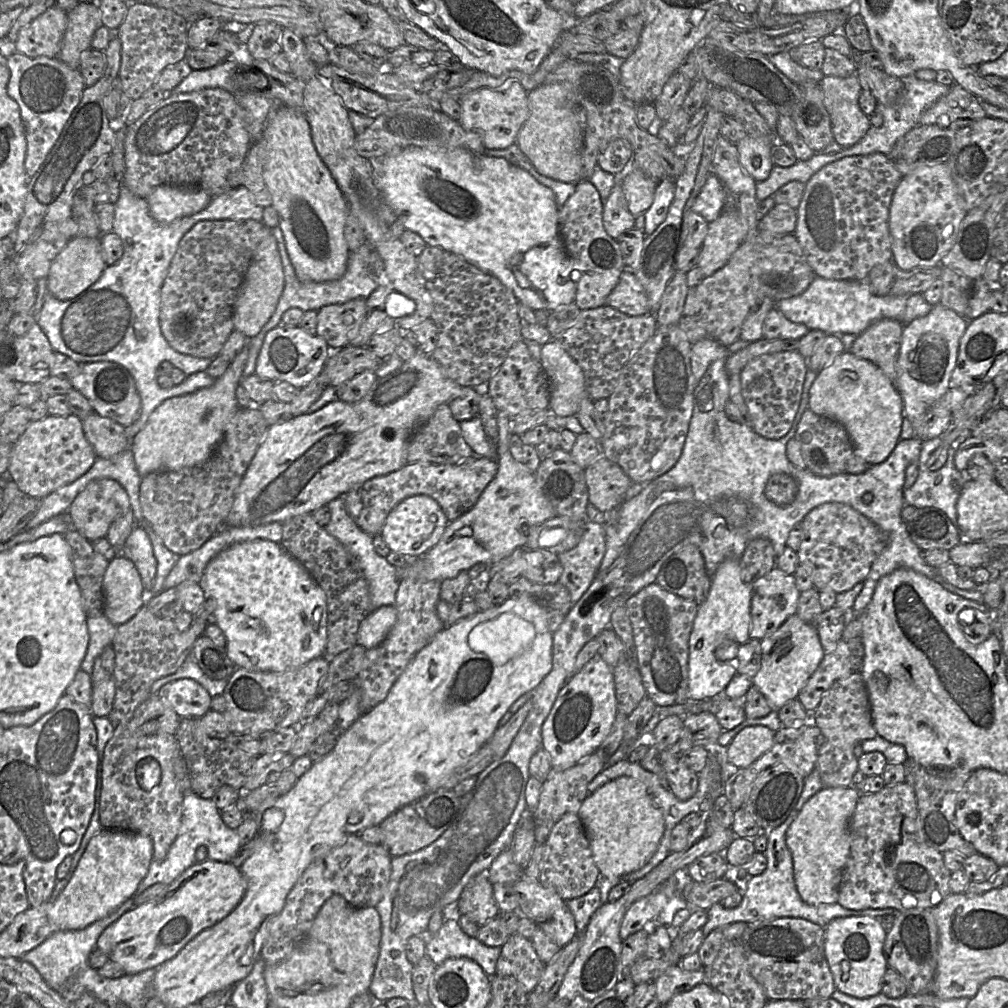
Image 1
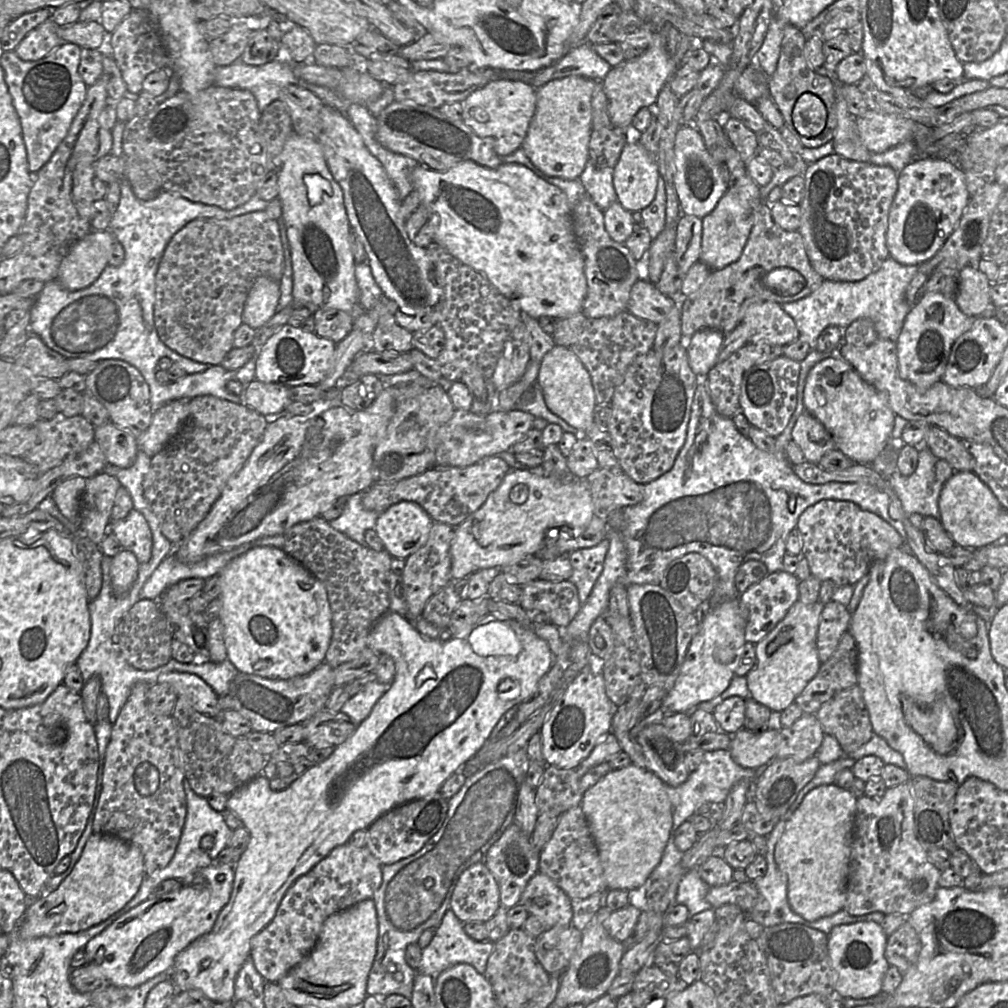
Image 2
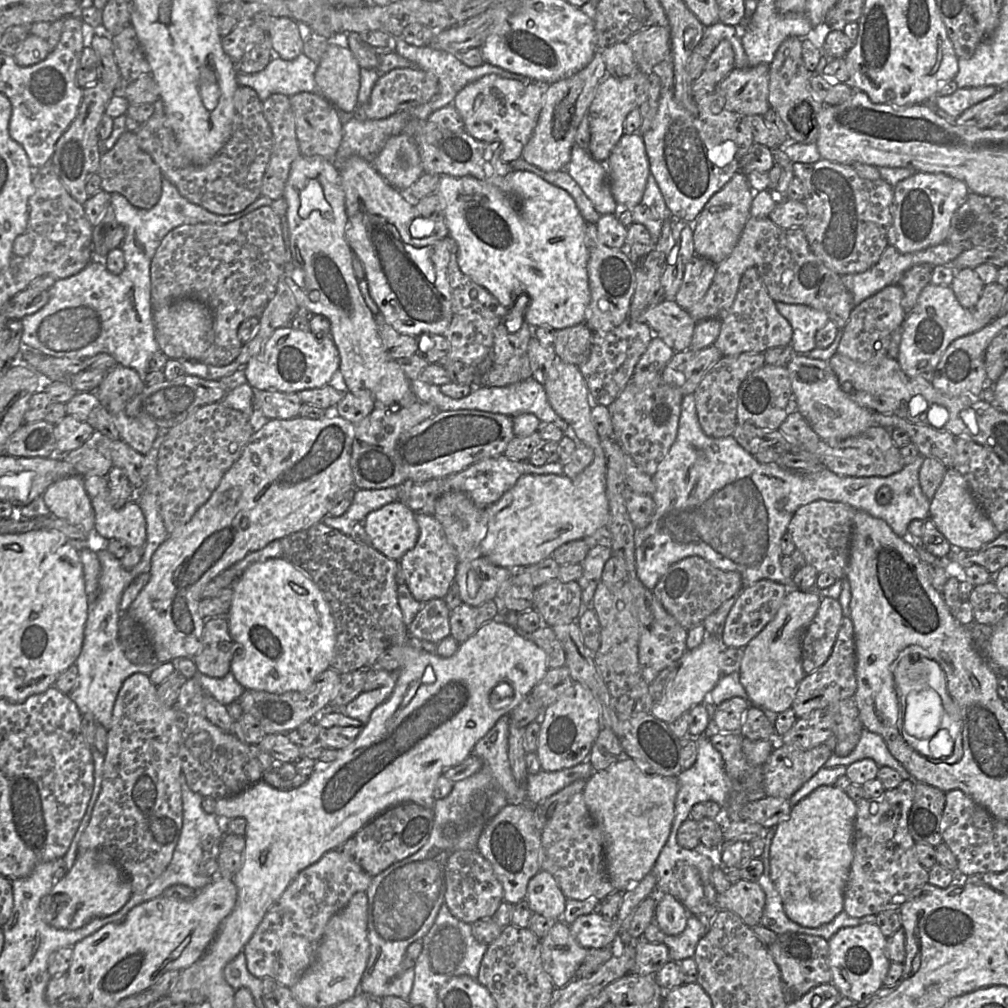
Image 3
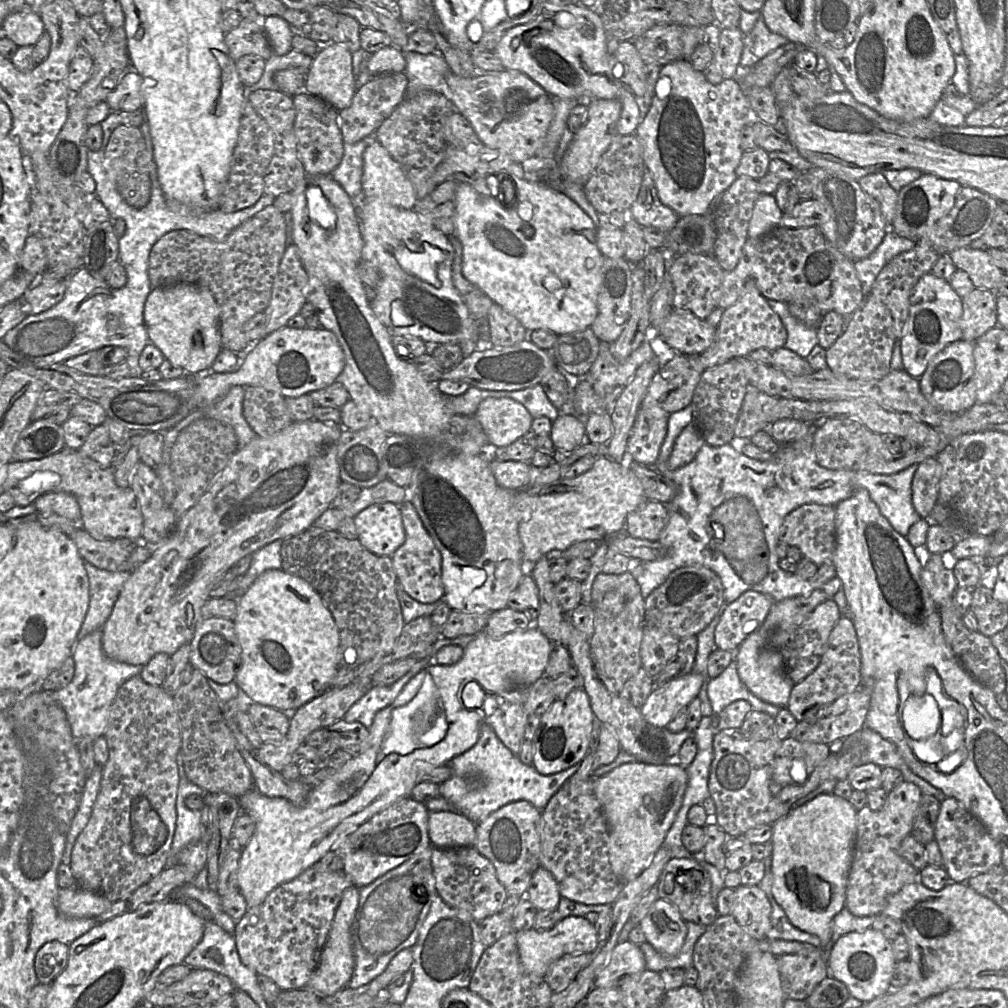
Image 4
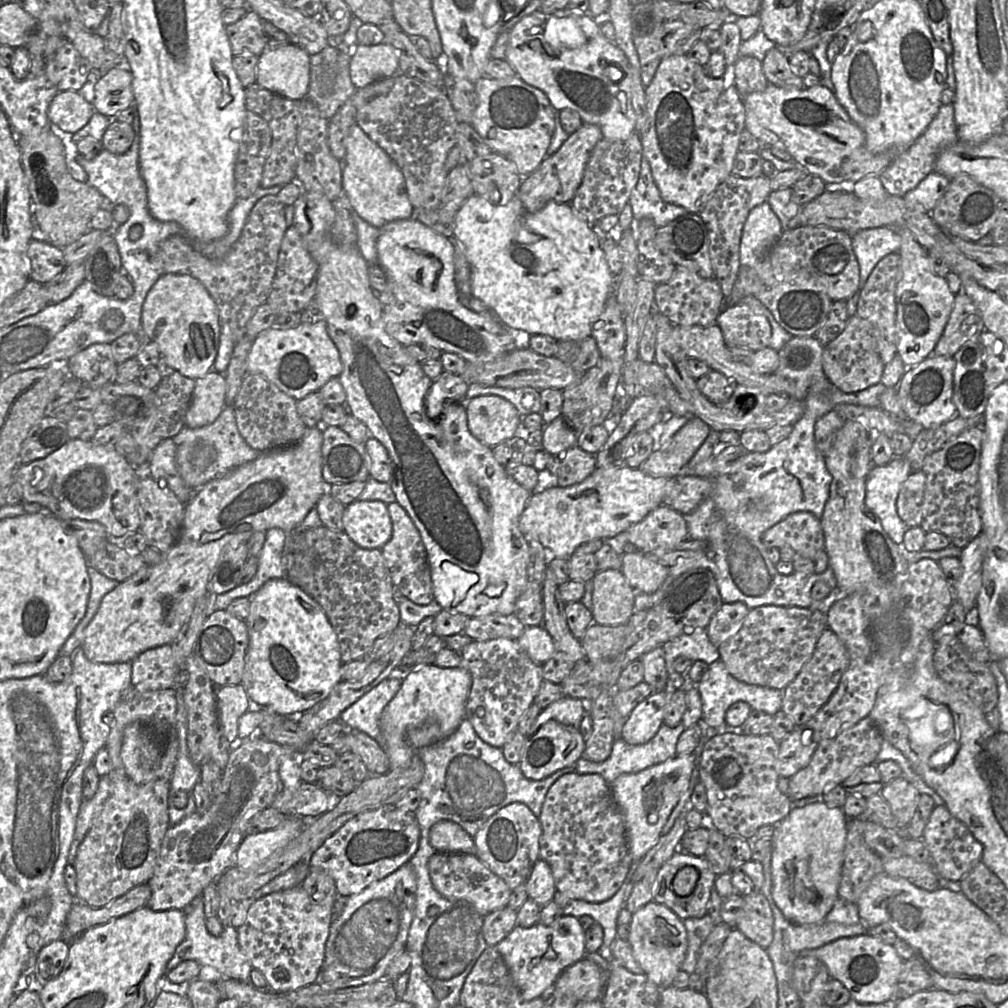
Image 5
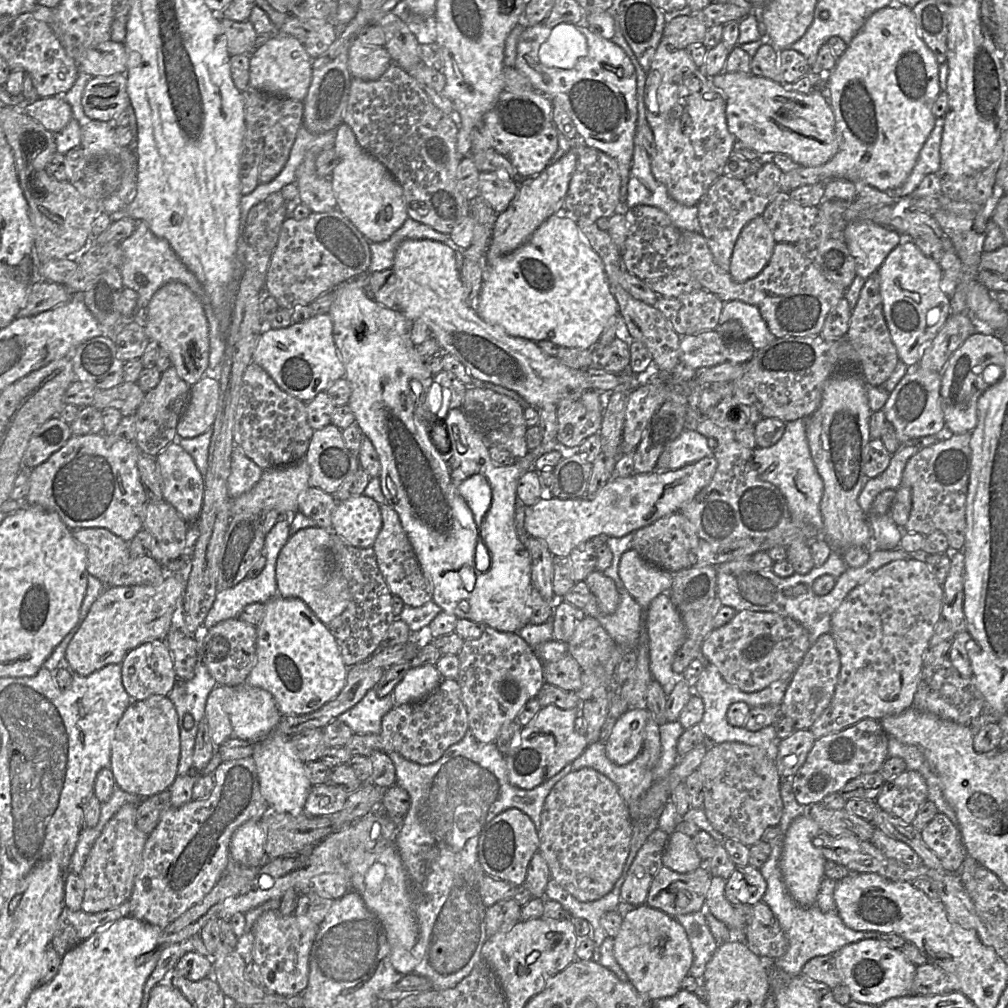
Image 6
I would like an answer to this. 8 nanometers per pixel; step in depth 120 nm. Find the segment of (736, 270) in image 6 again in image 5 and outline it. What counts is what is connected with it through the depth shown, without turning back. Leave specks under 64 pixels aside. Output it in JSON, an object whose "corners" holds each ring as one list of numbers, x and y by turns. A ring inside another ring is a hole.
{"corners":[[767,201,752,209,745,221,740,242,740,264,758,265,783,232,781,222]]}

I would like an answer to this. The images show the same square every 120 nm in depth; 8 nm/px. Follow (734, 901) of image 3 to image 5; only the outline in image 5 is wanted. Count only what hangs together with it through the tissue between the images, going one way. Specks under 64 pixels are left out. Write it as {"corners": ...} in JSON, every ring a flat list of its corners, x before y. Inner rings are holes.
{"corners":[[762,892,743,896,744,905,736,928,748,939,767,949,773,940,774,916]]}

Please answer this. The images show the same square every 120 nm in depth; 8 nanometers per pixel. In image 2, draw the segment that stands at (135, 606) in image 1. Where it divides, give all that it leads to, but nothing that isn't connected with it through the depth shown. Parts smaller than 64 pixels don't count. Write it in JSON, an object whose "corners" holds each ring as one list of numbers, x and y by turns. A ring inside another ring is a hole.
{"corners":[[122,549,112,558,110,576,116,596,125,595,138,577,140,563,133,552]]}

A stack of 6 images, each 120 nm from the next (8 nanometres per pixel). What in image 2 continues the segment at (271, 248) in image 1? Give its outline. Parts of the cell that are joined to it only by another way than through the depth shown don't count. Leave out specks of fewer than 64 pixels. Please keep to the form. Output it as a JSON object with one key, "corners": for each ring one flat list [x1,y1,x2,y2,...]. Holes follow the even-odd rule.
{"corners":[[260,276,251,287,245,301,242,323,258,330,278,310,281,296,280,283,266,276]]}

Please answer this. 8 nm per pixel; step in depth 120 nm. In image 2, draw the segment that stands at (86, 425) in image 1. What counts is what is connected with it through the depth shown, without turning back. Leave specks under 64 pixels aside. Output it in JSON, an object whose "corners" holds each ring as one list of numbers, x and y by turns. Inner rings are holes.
{"corners":[[106,422,95,427,94,441,101,447,108,464,120,468,134,464,139,449,135,437,128,431]]}

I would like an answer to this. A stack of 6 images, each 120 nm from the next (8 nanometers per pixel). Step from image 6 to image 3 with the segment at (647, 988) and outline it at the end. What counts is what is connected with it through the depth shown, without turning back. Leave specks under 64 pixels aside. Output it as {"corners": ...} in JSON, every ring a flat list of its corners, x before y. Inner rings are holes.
{"corners":[[654,891,650,896,656,900,654,923,669,936,680,934,686,927,689,912,670,894]]}

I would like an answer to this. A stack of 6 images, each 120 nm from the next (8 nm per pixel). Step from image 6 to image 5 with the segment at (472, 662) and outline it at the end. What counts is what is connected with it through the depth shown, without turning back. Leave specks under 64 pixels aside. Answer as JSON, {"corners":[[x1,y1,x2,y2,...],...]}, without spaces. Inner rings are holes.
{"corners":[[496,638,487,641,472,641,460,651,463,668,467,669,472,677,471,689,466,701,467,719,472,724,476,734,485,743,502,749,518,730,518,724,534,703,543,678,543,665,534,662,519,646,517,640]]}

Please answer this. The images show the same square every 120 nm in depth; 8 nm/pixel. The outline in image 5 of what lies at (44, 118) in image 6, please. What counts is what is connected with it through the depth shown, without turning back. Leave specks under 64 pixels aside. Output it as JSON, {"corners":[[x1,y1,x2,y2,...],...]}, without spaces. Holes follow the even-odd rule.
{"corners":[[62,91,49,104,47,116,59,133,74,134,84,127,95,113,91,102,77,91]]}

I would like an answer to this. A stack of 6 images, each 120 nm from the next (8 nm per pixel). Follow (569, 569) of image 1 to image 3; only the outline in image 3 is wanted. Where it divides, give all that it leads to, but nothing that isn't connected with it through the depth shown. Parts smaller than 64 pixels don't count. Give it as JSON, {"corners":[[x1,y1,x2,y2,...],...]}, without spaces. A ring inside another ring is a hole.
{"corners":[[594,546,583,560,583,574,577,580,581,587,581,600,584,606,591,606,593,594,601,582,602,571,607,560,613,555,612,548]]}

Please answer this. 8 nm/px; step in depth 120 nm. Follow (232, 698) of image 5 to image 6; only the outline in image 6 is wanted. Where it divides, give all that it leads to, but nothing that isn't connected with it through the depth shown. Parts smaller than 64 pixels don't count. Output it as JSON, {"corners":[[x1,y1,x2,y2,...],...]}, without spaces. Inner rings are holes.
{"corners":[[217,685,209,694,205,711,213,744,217,747,233,737,233,729,229,715,225,711,225,703,233,694,234,687]]}

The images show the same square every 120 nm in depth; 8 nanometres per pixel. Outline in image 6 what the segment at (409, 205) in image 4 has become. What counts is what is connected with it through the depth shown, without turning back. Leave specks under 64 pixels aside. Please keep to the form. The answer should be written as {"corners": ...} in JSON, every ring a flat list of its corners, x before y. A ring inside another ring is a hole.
{"corners":[[341,123,333,144,338,163,331,174,337,208,369,242,383,242,407,220,403,189,390,171,358,144,353,130]]}

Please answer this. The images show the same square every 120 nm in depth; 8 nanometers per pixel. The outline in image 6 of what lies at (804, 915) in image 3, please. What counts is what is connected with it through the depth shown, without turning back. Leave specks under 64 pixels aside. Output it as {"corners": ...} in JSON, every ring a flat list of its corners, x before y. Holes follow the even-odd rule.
{"corners":[[808,814,795,818,786,831,780,867,789,894,802,907,816,904,821,882,826,877,824,868,827,860,822,851,813,844,814,838,821,832,823,830]]}

